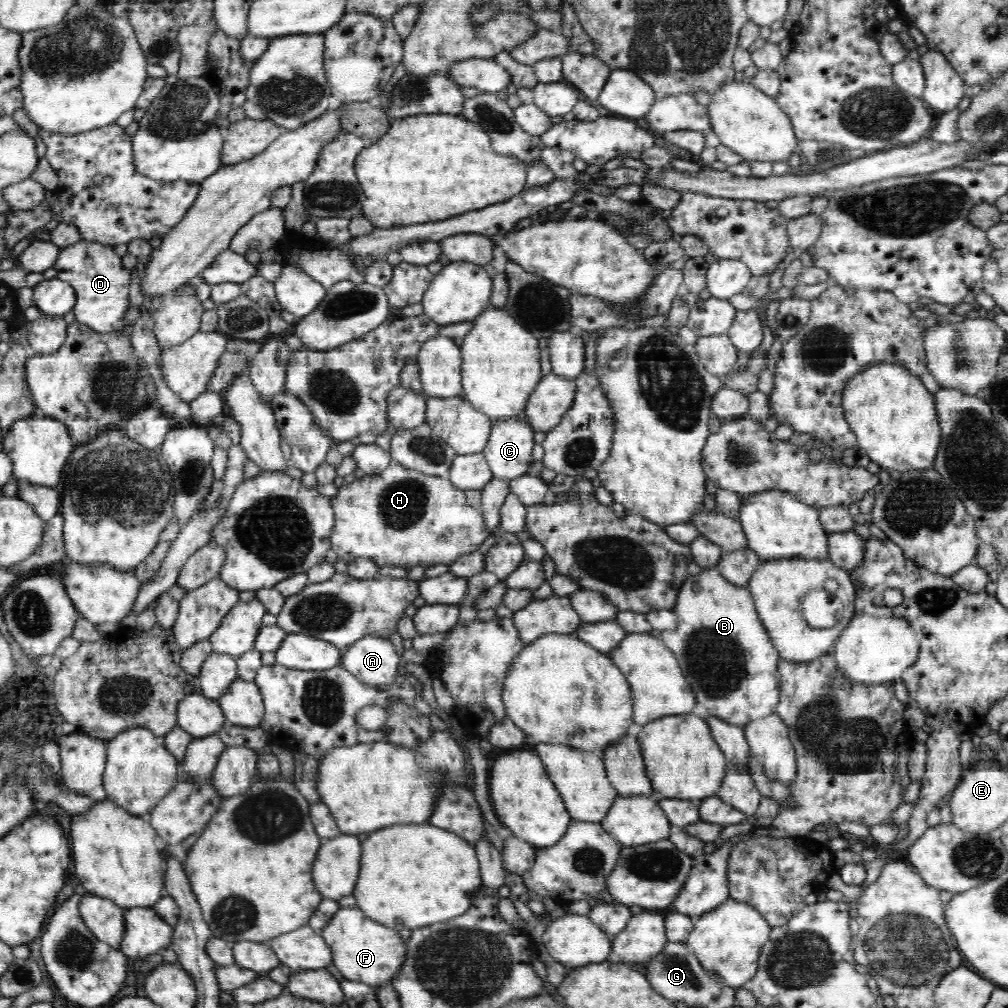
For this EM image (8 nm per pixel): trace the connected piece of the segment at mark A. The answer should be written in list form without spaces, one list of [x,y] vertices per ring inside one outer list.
[[[364,637],[343,651],[341,666],[364,684],[378,688],[396,682],[400,659],[390,639]]]

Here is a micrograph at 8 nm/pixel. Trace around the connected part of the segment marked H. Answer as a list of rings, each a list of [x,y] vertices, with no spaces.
[[[393,459],[390,466],[376,475],[364,475],[348,484],[338,482],[337,493],[330,500],[335,510],[331,549],[336,552],[338,560],[347,563],[369,558],[379,567],[392,564],[407,570],[417,564],[425,568],[448,565],[465,554],[478,551],[484,540],[492,536],[481,511],[468,504],[467,494],[454,486],[449,478],[408,469]]]

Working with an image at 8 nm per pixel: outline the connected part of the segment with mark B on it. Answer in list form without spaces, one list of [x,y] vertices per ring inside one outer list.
[[[717,568],[704,569],[702,573],[688,577],[683,583],[671,611],[676,615],[675,628],[661,631],[657,635],[678,658],[684,677],[696,694],[701,714],[718,717],[729,725],[744,727],[776,712],[780,694],[780,655],[758,616],[748,588],[730,585]]]

